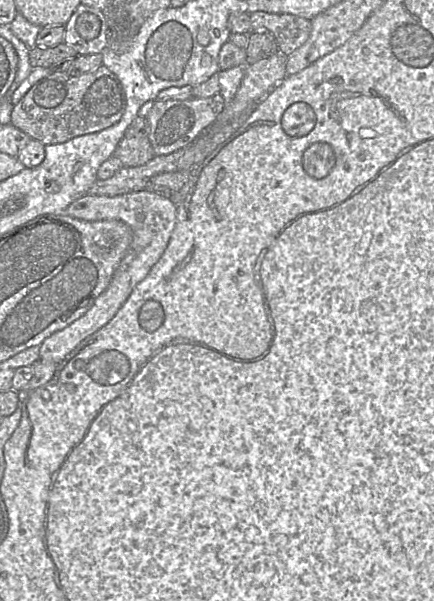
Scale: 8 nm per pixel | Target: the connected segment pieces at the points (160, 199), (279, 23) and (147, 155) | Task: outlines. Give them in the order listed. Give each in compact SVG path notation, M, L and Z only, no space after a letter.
M139 191L118 196L85 195L67 207L66 215L85 221L122 221L131 228L133 239L110 284L96 298L91 308L69 326L46 338L40 345L39 360L55 364L62 362L85 338L106 325L126 302L134 287L145 279L167 248L176 224L177 207L173 201L158 192Z
M256 11L249 14L253 32L269 32L277 43L277 51L285 56L292 54L309 38L311 21L292 14Z
M137 116L125 130L112 157L118 159L122 167L139 167L155 157L148 137L146 117Z

